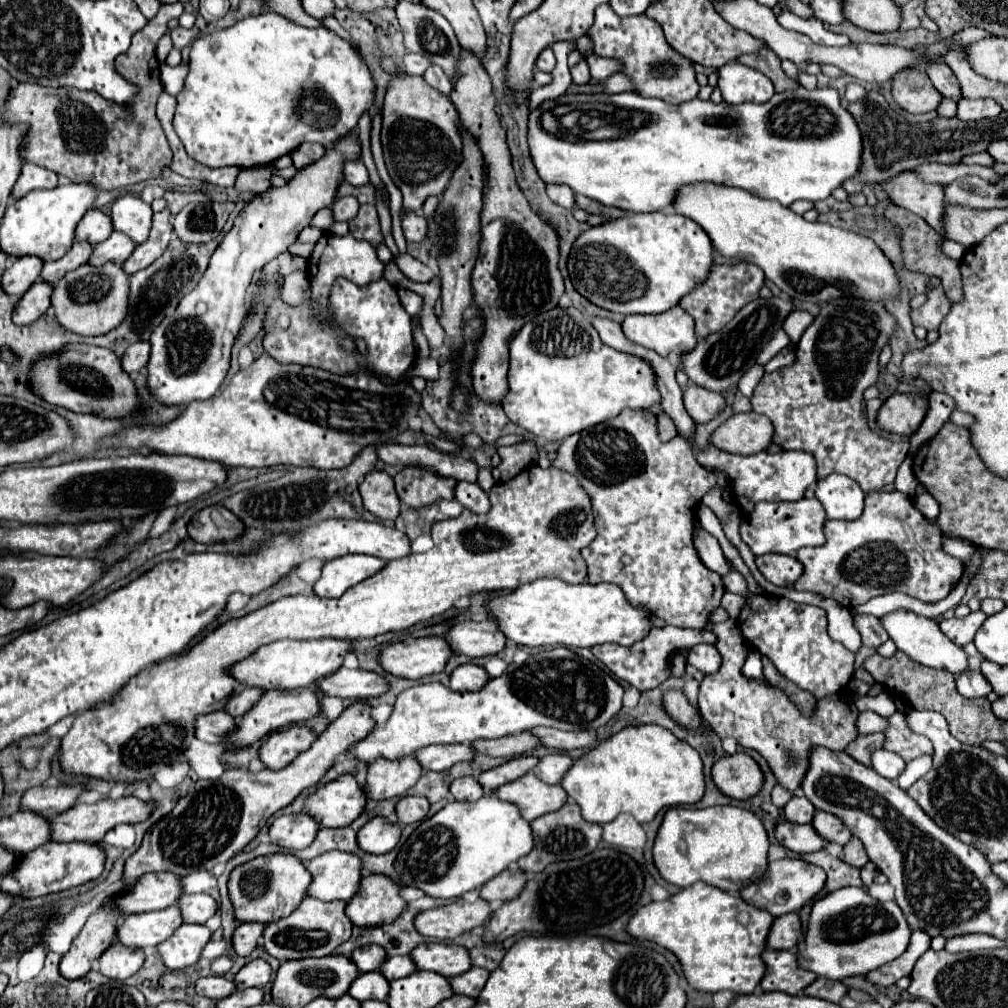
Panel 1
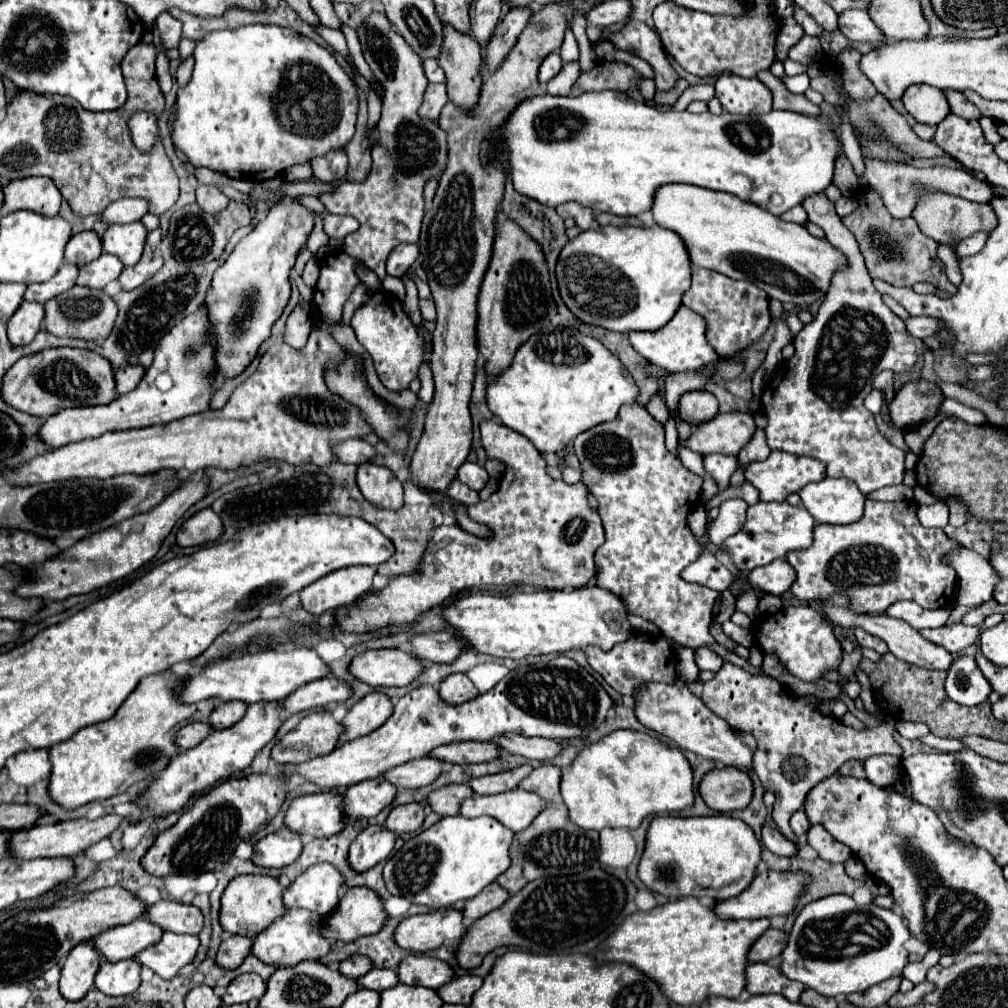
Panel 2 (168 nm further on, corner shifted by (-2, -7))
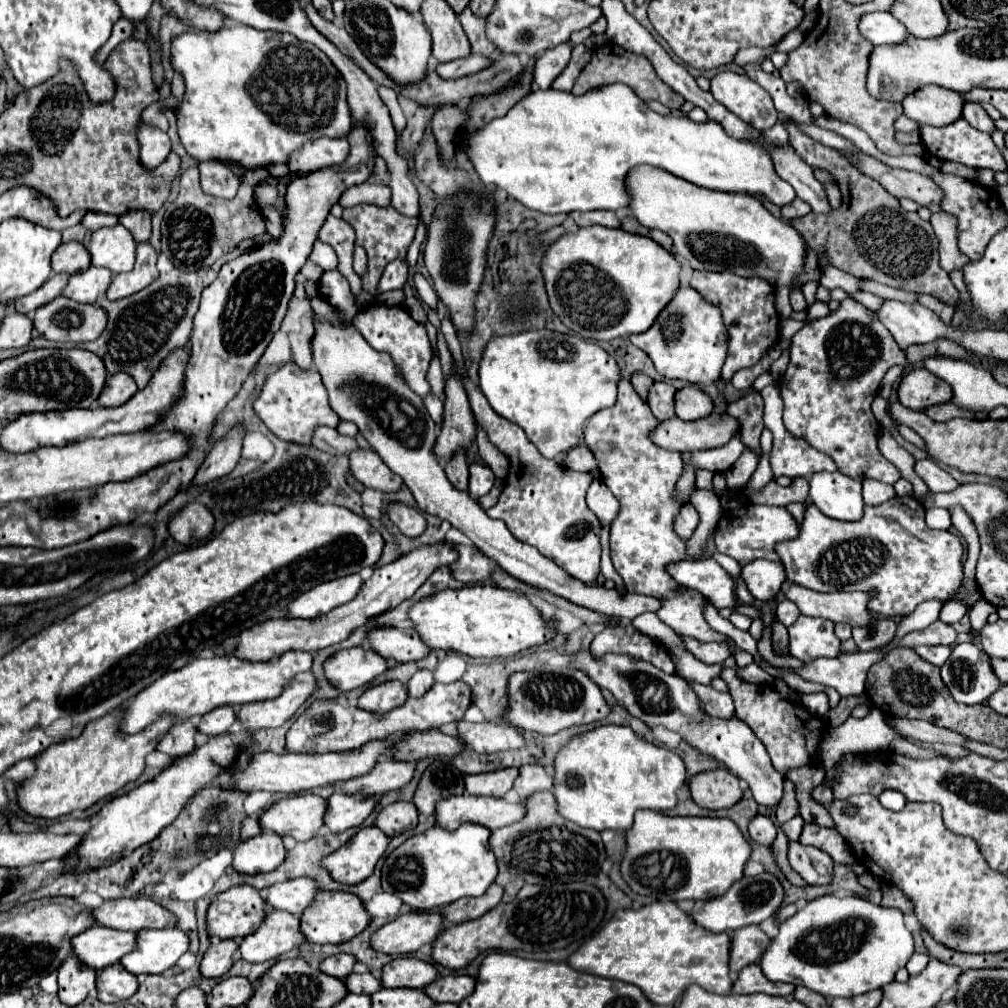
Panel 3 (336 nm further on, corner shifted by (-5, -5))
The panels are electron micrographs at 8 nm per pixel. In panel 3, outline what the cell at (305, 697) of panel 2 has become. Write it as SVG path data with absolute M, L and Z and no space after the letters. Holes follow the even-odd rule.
M302 672L284 688L278 698L238 706L238 718L250 732L260 728L278 728L296 714L296 710L314 694L316 686L314 674Z

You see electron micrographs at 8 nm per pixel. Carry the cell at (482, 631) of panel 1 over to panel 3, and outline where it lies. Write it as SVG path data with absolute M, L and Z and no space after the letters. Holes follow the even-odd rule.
M374 628L368 632L368 646L374 648L380 656L396 664L422 660L430 654L430 646L414 630L400 628Z

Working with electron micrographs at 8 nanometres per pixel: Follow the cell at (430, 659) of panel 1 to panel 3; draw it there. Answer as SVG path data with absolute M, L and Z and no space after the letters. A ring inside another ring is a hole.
M370 648L340 650L324 662L328 680L340 690L354 690L370 684L388 670L386 658Z

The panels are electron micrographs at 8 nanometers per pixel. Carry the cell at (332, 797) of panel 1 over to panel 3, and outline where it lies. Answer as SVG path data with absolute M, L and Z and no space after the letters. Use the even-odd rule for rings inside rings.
M316 794L288 796L270 806L260 824L264 830L272 830L280 836L292 836L294 840L310 840L324 826L322 816L326 812L326 800Z

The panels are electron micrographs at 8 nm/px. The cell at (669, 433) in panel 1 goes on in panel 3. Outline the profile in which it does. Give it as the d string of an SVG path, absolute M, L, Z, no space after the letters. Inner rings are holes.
M634 374L632 376L632 386L634 386L634 390L638 392L638 396L642 400L646 400L646 394L650 392L652 384L654 384L654 380L650 376L646 376L646 374Z

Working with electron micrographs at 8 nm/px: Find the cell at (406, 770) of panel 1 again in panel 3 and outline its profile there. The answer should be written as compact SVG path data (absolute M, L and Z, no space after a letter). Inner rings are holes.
M334 792L328 798L328 810L324 822L332 832L344 832L348 828L360 826L370 816L370 812L380 802L380 798L382 796L366 798L364 794Z

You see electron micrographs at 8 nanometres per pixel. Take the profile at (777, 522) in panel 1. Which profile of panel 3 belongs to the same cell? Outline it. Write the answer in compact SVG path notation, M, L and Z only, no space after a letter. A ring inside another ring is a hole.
M748 504L730 514L722 514L716 528L716 548L720 554L734 558L740 564L766 558L766 554L774 552L774 546L784 540L794 540L800 534L800 524L784 506L754 506Z

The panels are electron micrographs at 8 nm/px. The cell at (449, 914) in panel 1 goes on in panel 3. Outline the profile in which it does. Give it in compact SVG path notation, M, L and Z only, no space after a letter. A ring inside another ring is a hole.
M410 912L382 926L370 944L384 954L410 954L424 944L434 944L442 930L444 916L440 912Z

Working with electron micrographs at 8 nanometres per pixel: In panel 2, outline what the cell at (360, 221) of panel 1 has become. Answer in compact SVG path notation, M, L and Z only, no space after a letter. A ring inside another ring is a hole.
M371 12L367 22L357 28L357 36L359 36L359 42L361 42L363 56L365 56L367 64L371 66L371 70L379 78L379 82L385 86L381 120L377 124L377 128L379 128L379 148L371 150L373 166L371 166L369 176L363 182L357 182L357 184L341 182L335 188L333 194L323 194L319 200L323 200L323 204L327 206L327 210L331 214L353 216L353 218L359 220L361 226L359 226L357 232L353 232L345 238L343 252L363 260L379 276L379 280L383 280L385 278L385 260L391 254L391 250L399 244L419 240L419 230L421 230L421 220L423 220L423 186L431 176L441 176L441 172L445 168L445 162L447 162L447 134L437 126L437 122L419 118L417 110L419 110L419 104L423 102L423 92L427 88L427 76L423 72L423 60L403 40L403 36L389 22L389 18L383 12Z

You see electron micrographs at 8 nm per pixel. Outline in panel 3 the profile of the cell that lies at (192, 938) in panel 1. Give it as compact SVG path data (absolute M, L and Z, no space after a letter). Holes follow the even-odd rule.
M176 926L164 930L140 930L136 950L126 954L120 964L132 974L162 974L188 952L190 938Z

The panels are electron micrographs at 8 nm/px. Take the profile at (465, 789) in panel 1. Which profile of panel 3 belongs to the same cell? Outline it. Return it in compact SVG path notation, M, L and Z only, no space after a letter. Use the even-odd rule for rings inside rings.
M430 766L418 784L418 790L414 794L414 804L420 814L430 816L434 814L440 798L456 796L462 792L464 792L464 776L458 768Z

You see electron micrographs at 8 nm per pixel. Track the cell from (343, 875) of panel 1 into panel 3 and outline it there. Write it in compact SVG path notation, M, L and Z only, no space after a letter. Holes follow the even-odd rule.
M294 878L280 884L274 884L266 892L266 902L274 910L286 910L294 916L302 916L302 912L314 902L320 892L318 882L314 878Z

